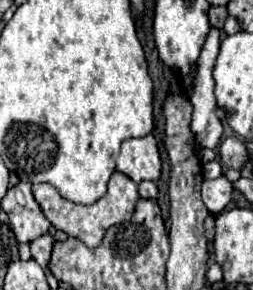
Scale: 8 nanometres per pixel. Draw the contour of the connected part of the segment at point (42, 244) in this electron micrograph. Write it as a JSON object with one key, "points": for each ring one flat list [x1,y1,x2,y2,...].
{"points":[[44,233,40,239,34,239,30,243,30,251,32,251,32,257,40,263,42,269,48,267,48,261,50,261,50,251,52,251,52,235,50,233]]}

